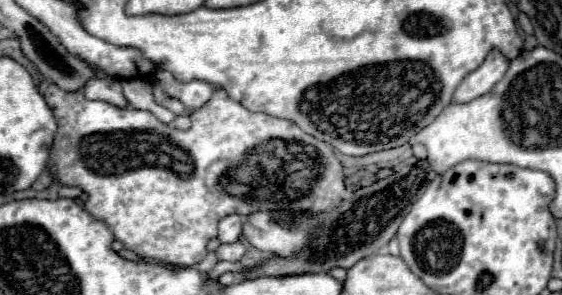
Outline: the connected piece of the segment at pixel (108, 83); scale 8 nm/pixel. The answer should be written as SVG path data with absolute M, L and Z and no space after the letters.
M91 78L87 80L87 84L83 86L83 94L89 98L89 100L103 100L103 102L109 102L113 106L127 106L127 100L121 92L121 80L117 78Z

